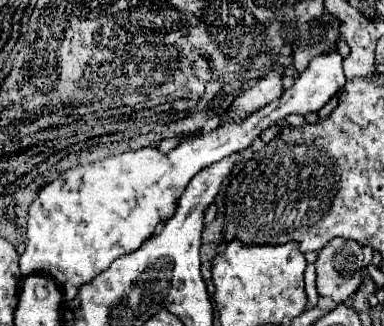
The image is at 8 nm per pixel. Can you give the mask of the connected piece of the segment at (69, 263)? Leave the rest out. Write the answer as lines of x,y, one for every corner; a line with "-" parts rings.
338,52
320,54
310,60
308,68
282,98
260,108
244,122
224,124
200,136
184,136
168,154
148,146
62,172
40,190
28,208
26,252
20,256
22,276
50,276
62,288
64,298
72,300
82,284
108,270
112,260
136,252
160,222
168,222
174,216
182,192
204,166
248,148
264,128
284,122
288,114
320,112
340,92
344,82
342,56

